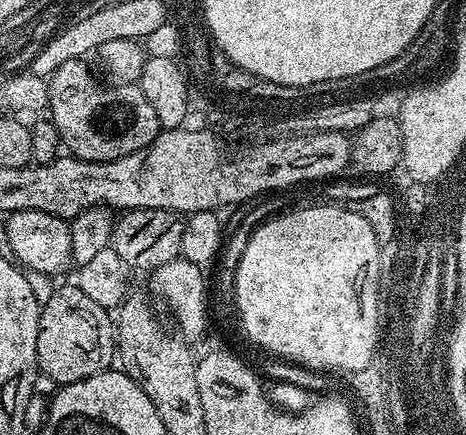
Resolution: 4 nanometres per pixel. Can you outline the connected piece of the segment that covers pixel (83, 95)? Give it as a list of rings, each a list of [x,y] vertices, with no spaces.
[[[80,61],[65,63],[47,82],[47,110],[53,113],[51,121],[57,126],[64,149],[88,162],[110,162],[150,146],[162,128],[140,85],[113,84],[117,86],[110,90],[81,90],[81,65]]]

